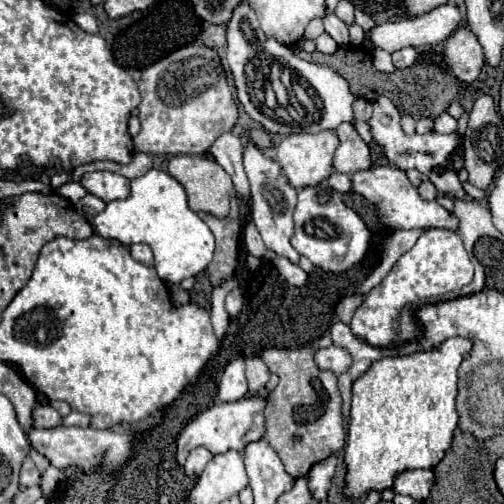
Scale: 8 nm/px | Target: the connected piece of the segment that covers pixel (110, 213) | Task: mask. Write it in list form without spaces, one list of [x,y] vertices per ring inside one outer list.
[[[151,168],[147,174],[133,178],[129,198],[109,202],[105,210],[91,220],[91,226],[101,238],[119,240],[125,246],[137,242],[149,244],[155,254],[155,270],[167,286],[203,272],[215,250],[213,232],[187,206],[185,188],[169,172],[159,168]]]

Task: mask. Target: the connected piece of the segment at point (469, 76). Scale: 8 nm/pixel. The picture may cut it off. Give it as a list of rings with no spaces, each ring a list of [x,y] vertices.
[[[459,26],[445,42],[445,62],[448,69],[463,82],[473,82],[485,64],[483,48],[469,26]]]

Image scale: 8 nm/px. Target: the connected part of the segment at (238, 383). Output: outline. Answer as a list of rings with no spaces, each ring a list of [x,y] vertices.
[[[231,360],[219,382],[219,398],[223,402],[233,402],[243,398],[245,394],[247,394],[247,380],[243,360]]]

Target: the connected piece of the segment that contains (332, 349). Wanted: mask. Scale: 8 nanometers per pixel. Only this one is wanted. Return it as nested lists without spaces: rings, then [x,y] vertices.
[[[329,346],[329,348],[317,348],[315,356],[313,356],[317,368],[321,370],[331,370],[335,374],[341,374],[349,368],[351,364],[351,356],[349,352],[345,352],[343,348],[337,346]]]

